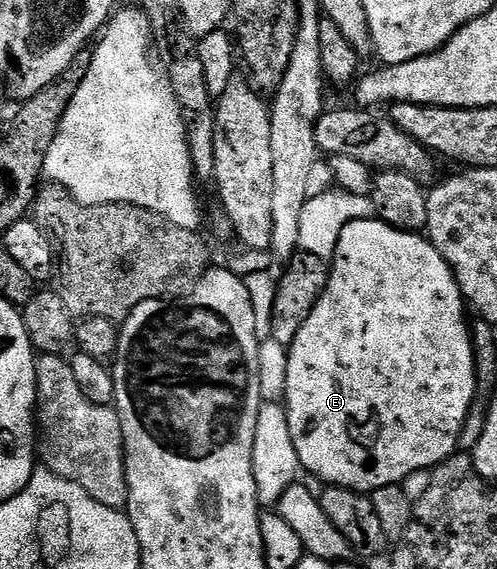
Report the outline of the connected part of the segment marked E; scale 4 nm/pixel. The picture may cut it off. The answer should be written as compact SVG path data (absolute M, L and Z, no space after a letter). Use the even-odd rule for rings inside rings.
M354 220L344 230L340 230L334 259L330 264L328 286L316 302L308 322L300 326L300 334L288 345L290 357L286 360L286 400L284 407L288 414L288 430L292 430L292 446L296 446L299 465L310 471L311 477L322 481L323 485L336 488L350 488L354 492L369 494L380 486L401 484L408 474L433 470L443 464L449 456L458 452L458 439L470 407L476 403L480 377L476 371L472 328L466 324L468 305L462 299L462 291L456 282L454 272L448 262L436 250L436 246L425 235L396 229L383 220Z

